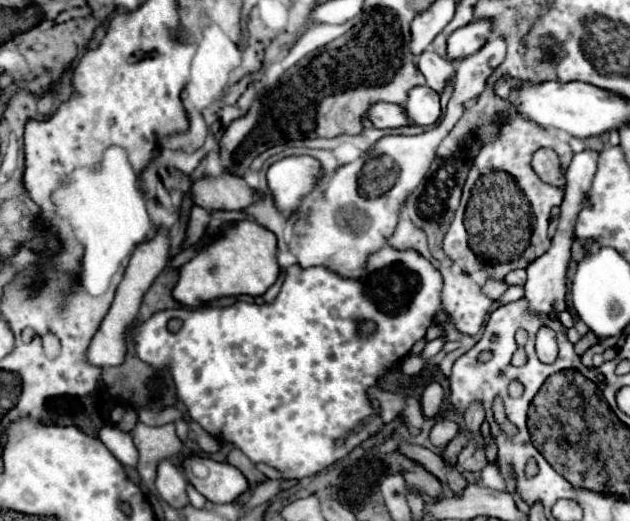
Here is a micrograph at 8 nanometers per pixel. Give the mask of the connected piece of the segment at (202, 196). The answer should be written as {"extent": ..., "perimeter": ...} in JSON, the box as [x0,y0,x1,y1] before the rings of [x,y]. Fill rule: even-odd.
{"extent":[193,175,257,211],"perimeter":[[[237,175],[205,177],[193,189],[193,201],[211,211],[241,211],[257,199],[257,193]]]}

